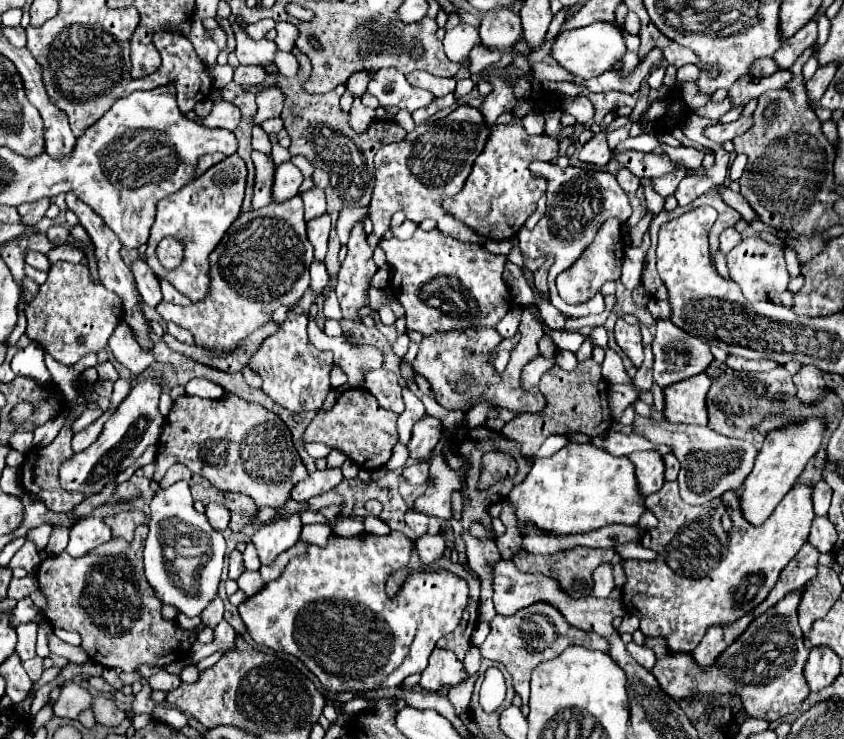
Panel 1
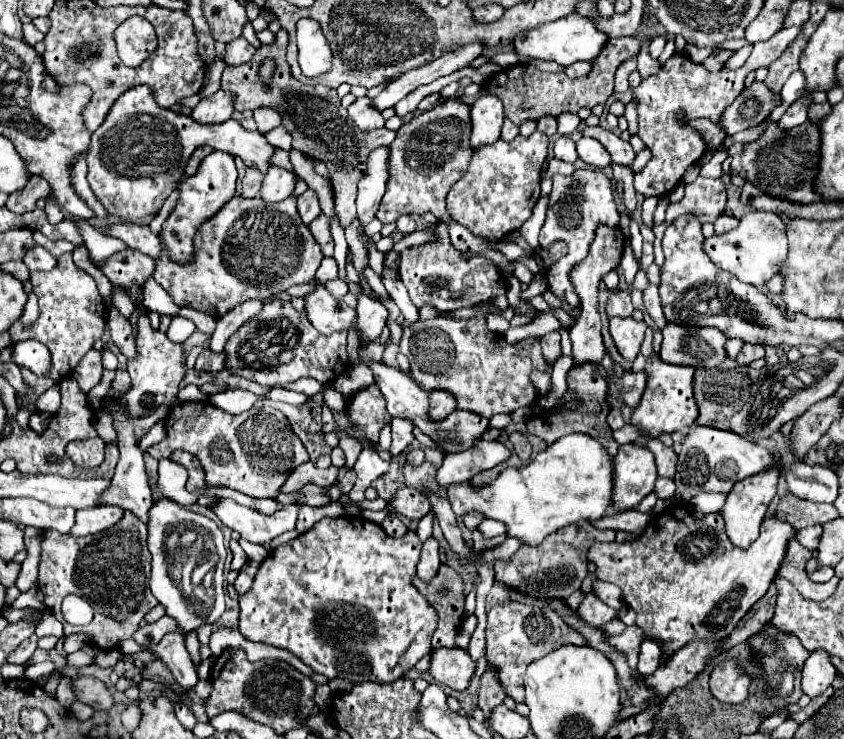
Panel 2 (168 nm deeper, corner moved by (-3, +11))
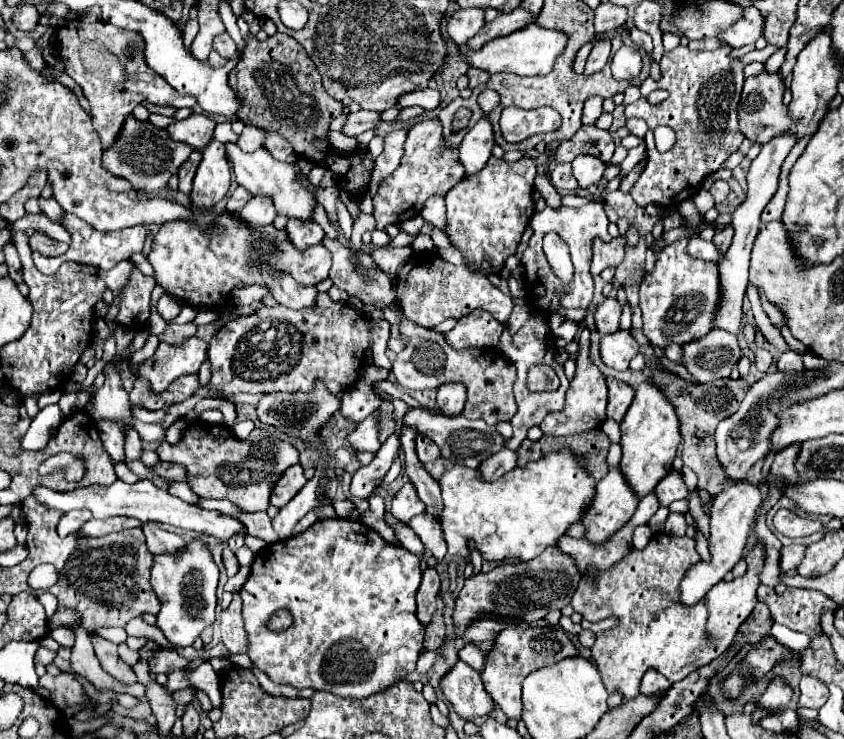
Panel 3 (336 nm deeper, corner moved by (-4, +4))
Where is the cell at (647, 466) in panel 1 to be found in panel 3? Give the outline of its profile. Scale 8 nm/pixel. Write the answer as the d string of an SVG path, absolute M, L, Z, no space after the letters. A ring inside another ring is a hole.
M611 468L609 474L595 486L595 496L581 516L585 526L585 538L593 544L607 542L619 528L623 528L633 516L639 500L631 494L619 468Z

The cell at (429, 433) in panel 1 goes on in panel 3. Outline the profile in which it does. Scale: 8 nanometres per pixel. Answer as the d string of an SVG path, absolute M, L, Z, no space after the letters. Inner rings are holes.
M449 382L443 384L437 390L437 408L443 414L461 414L465 404L465 386L461 382Z

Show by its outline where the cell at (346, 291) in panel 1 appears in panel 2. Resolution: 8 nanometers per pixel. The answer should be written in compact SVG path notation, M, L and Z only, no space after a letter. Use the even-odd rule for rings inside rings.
M378 147L374 153L370 153L368 171L358 183L356 207L358 207L358 221L362 223L362 227L366 227L374 219L386 191L386 181L388 181L388 147Z

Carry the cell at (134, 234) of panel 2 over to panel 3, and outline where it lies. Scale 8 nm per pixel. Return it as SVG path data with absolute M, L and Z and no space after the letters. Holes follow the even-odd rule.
M65 212L63 216L62 226L70 233L72 237L72 243L69 245L69 249L65 254L61 256L55 256L55 258L47 258L39 252L33 252L33 262L35 266L43 272L43 274L53 274L55 270L59 270L59 266L63 262L74 261L77 263L97 266L101 270L109 270L113 268L117 262L121 260L129 260L135 252L141 252L143 250L143 242L145 242L145 226L131 226L131 228L123 228L123 230L117 230L117 232L99 232L95 230L91 224L87 224L85 220L77 218L75 214L69 214Z

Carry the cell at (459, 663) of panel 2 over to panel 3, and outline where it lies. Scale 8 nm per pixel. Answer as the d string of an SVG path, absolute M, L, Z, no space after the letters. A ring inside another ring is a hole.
M457 662L449 674L441 680L441 690L449 700L451 708L463 720L475 720L489 716L495 708L493 698L485 692L481 684L481 676L465 662Z

